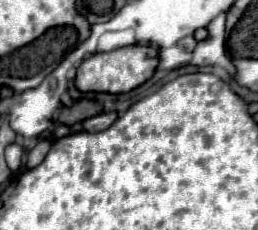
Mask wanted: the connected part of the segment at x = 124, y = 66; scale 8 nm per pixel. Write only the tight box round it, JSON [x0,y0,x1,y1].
[75,45,159,93]

